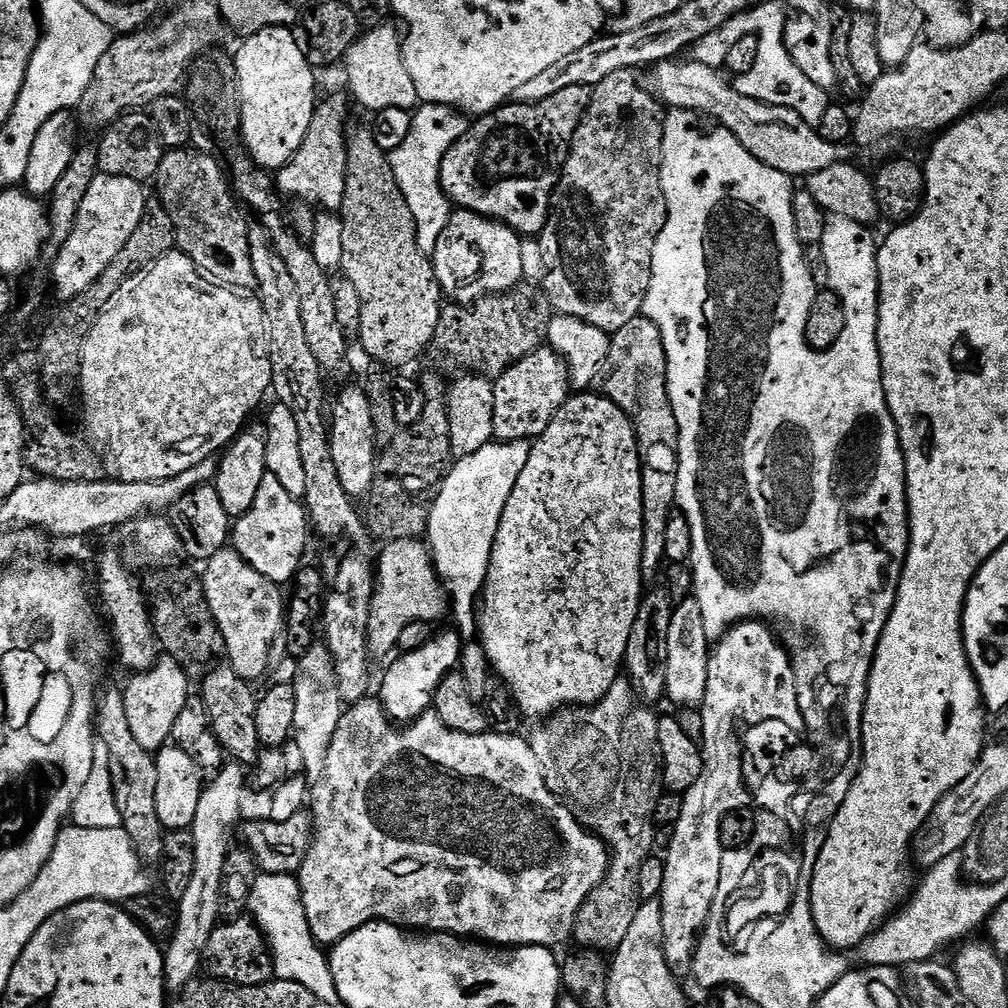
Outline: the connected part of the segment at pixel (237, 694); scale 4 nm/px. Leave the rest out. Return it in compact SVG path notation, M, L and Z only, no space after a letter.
M222 662L215 668L209 669L207 675L201 681L200 687L202 687L202 690L200 690L201 700L207 708L207 713L211 716L211 726L220 745L241 765L257 765L259 763L260 749L262 746L258 738L256 722L256 702L258 698L256 694L253 694L251 690L253 687L249 684L249 681L238 678L238 674L232 666L226 662Z

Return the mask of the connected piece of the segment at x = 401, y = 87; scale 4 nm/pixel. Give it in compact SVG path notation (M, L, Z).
M388 22L377 24L369 27L365 36L364 33L357 35L342 61L342 68L348 71L347 91L351 99L355 103L357 100L362 107L369 108L369 113L372 114L387 108L401 108L412 112L421 103L418 90L414 90L410 70L406 70L401 33L396 33L390 25Z

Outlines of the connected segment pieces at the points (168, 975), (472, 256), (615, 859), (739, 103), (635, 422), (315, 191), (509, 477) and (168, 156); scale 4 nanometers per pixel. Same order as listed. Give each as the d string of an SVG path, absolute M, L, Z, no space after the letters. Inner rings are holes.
M228 762L211 777L212 785L200 793L198 814L191 826L194 838L194 878L186 894L178 902L176 925L167 941L164 953L164 983L167 991L179 994L190 981L197 979L204 962L206 942L222 916L221 884L224 867L230 849L233 847L232 831L241 823L240 807L244 804L244 772L239 763Z
M453 211L430 259L441 293L461 306L493 294L511 292L519 280L525 279L520 233L477 212Z
M621 678L614 682L614 686L605 694L596 704L587 706L569 706L560 709L559 712L547 717L530 735L530 743L534 750L534 755L538 758L538 766L542 770L542 778L546 778L546 786L556 796L556 799L567 804L576 814L577 820L584 825L587 831L593 836L599 836L608 846L610 859L608 862L608 872L604 876L604 881L589 894L586 902L578 910L578 918L576 919L576 931L574 940L580 948L593 948L596 952L605 954L615 953L618 946L622 946L622 938L626 938L626 933L630 931L630 926L634 923L634 914L638 907L638 893L636 890L636 875L642 870L642 862L646 862L648 857L653 855L654 845L656 844L656 825L652 815L658 806L660 797L665 791L664 787L664 767L660 761L660 743L658 742L658 726L661 717L655 716L653 709L645 704L643 700L637 696L636 691L632 689L631 683L627 679Z
M692 58L687 60L660 62L651 69L648 86L653 96L663 105L701 115L704 113L714 118L714 122L719 127L730 130L750 154L754 154L771 169L785 173L789 178L810 177L818 170L849 159L848 144L826 142L819 131L810 127L796 111L747 98L733 83L731 85L718 74L720 72L715 67Z
M641 314L622 330L611 333L610 350L594 381L594 388L614 406L627 414L638 442L642 470L642 506L645 529L663 530L677 507L678 466L680 465L680 431L668 397L668 363L662 334Z
M347 95L344 96L328 96L325 100L323 97L317 103L302 146L298 146L291 162L274 176L277 189L285 197L304 200L317 209L333 214L339 213L346 194L348 138L344 123L348 120L350 100Z
M527 440L491 442L469 457L457 459L429 509L426 544L437 575L448 583L450 612L456 615L455 627L461 637L468 638L472 631L477 631L478 597L488 579L492 547L496 544L506 502L512 496L518 474L526 467L531 449L532 444Z
M196 146L165 151L156 171L154 187L160 195L159 207L164 208L172 219L176 248L185 252L197 269L217 285L229 290L255 289L254 266L250 262L248 245L250 224L240 217L237 197L221 161L219 164L214 157L199 152Z

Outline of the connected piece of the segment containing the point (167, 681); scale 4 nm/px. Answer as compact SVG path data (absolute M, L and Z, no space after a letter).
M157 659L156 665L131 677L132 681L122 688L126 706L126 722L130 722L130 734L138 738L138 746L150 753L157 753L171 741L174 721L186 706L190 695L190 681L177 660Z

